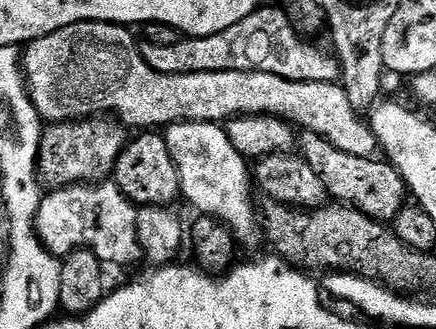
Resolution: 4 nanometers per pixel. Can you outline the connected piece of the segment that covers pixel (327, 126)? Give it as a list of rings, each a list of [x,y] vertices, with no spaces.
[[[85,20],[83,24],[64,26],[25,45],[20,56],[20,67],[26,78],[30,100],[43,121],[65,124],[72,120],[98,118],[109,114],[131,129],[138,128],[134,130],[162,130],[171,124],[183,124],[185,120],[216,124],[233,120],[235,116],[279,116],[299,129],[320,134],[320,138],[332,142],[332,146],[348,154],[373,157],[379,151],[373,127],[352,108],[341,83],[292,82],[276,74],[240,70],[208,74],[160,74],[152,70],[148,62],[144,62],[139,41],[134,41],[130,32],[133,31],[121,24],[108,24],[105,20]]]

